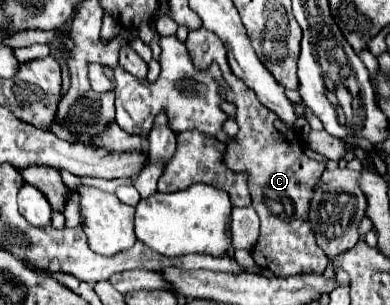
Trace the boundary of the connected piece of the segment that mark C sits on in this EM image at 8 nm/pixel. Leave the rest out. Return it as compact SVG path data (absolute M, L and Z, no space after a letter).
M198 29L188 33L186 49L198 71L208 69L216 63L222 71L224 83L230 91L222 89L222 99L236 105L236 123L240 133L226 143L226 153L222 157L224 165L234 173L248 175L248 189L252 195L252 207L260 217L260 237L252 249L252 259L276 276L290 276L294 273L324 273L328 265L326 253L316 245L314 233L308 219L308 201L312 197L312 187L318 183L320 173L326 169L324 163L308 159L304 153L304 143L292 125L286 125L274 111L264 109L256 93L246 87L244 81L234 77L228 61L226 47L208 29Z

